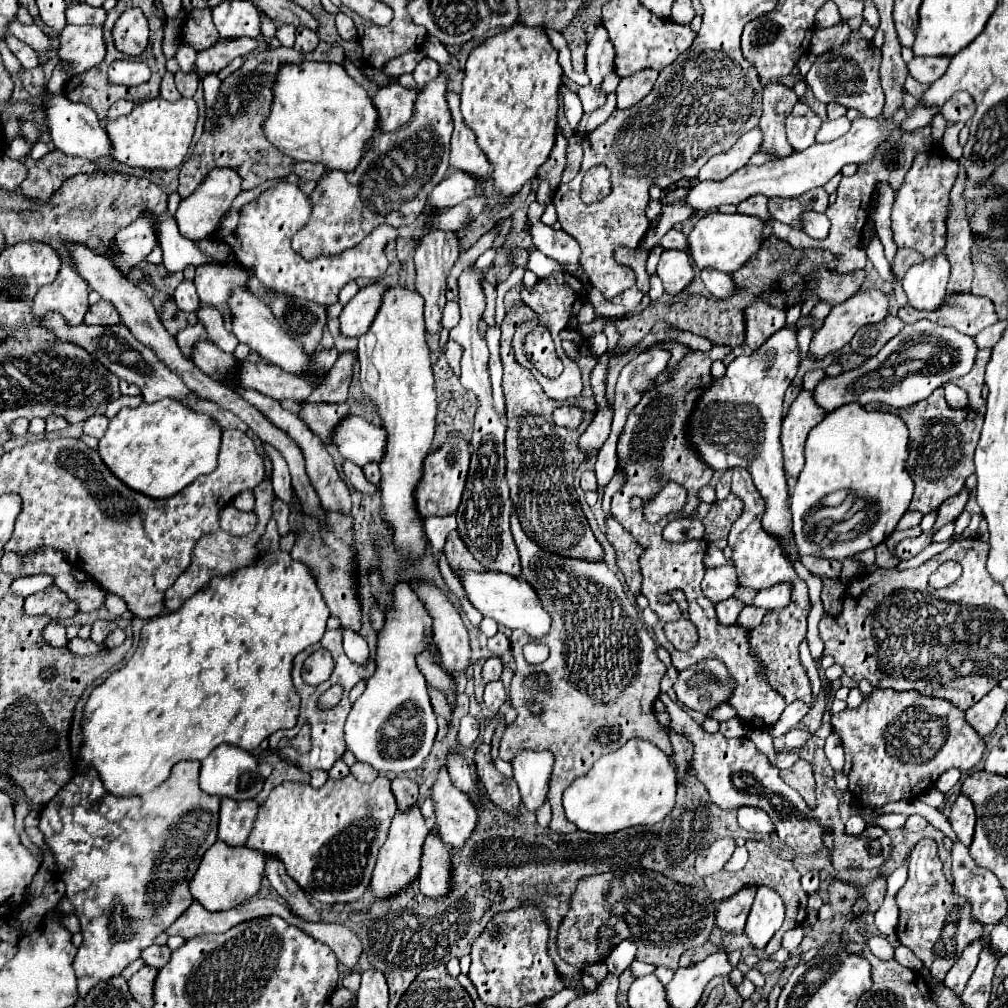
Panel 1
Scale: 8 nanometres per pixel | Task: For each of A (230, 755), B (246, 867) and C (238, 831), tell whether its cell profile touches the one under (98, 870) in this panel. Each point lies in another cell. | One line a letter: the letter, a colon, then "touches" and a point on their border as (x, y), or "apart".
A: touches (200, 785)
B: touches (198, 868)
C: touches (219, 817)

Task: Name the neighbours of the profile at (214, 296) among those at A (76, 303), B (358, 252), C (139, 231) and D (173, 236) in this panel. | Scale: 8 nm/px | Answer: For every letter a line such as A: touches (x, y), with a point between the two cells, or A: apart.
A: apart
B: touches (243, 268)
C: apart
D: touches (205, 263)

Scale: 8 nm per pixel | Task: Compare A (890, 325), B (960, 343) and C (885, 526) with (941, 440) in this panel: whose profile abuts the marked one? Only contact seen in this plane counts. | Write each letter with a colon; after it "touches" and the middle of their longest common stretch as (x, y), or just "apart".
A: apart
B: touches (930, 394)
C: touches (907, 453)

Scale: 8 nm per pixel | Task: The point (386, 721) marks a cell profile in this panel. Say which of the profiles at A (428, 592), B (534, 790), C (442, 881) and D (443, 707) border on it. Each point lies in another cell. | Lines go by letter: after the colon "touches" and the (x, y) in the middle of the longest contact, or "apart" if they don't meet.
A: touches (428, 612)
B: apart
C: apart
D: touches (430, 702)

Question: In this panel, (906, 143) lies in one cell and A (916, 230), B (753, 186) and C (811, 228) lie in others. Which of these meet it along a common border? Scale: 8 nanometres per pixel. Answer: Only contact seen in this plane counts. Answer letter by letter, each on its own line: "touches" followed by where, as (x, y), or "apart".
A: touches (910, 167)
B: touches (878, 148)
C: touches (828, 231)

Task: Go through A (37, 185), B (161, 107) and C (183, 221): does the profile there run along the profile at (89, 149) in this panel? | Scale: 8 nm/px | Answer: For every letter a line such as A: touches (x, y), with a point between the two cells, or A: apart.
A: touches (64, 153)
B: touches (109, 139)
C: apart

